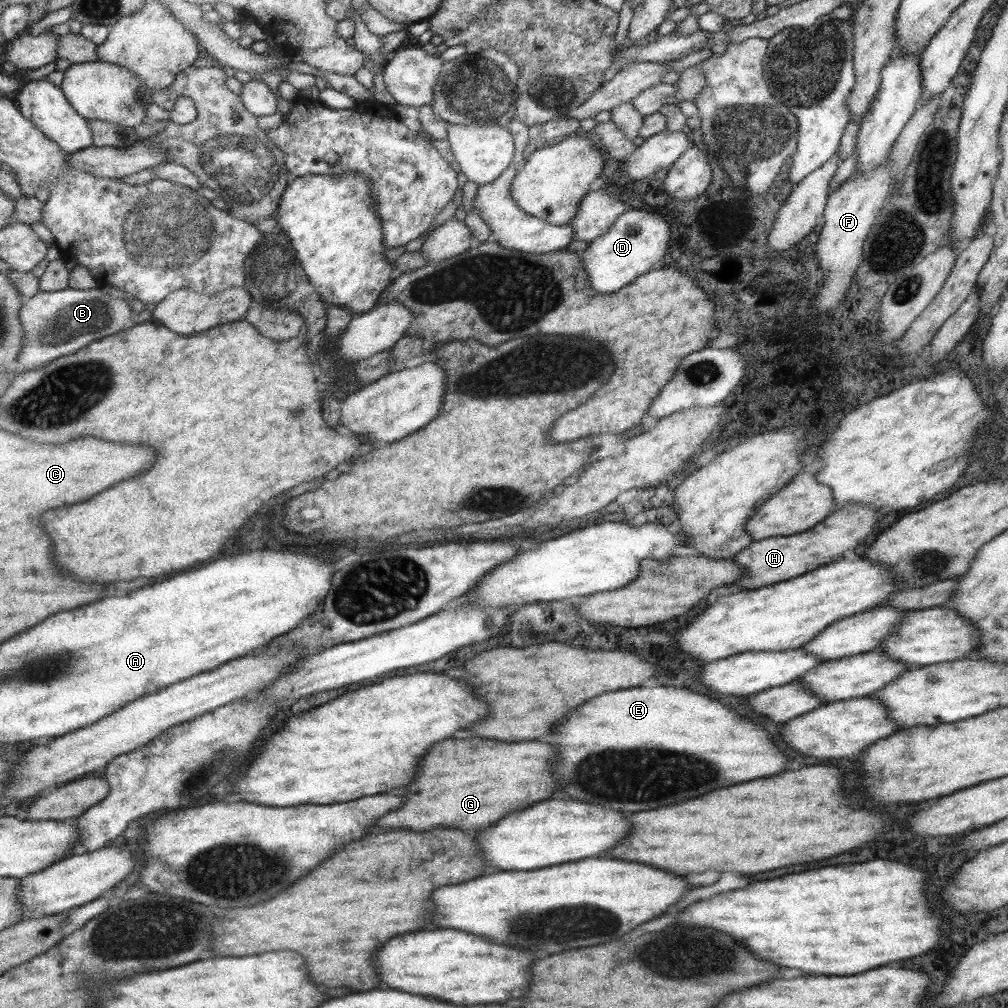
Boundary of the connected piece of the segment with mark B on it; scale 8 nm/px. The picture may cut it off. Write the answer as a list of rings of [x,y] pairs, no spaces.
[[[67,287],[57,292],[41,291],[27,302],[23,301],[20,310],[24,341],[18,356],[19,364],[23,364],[25,371],[30,371],[37,364],[76,353],[92,342],[126,330],[134,318],[135,314],[127,301],[111,297],[101,289]]]

